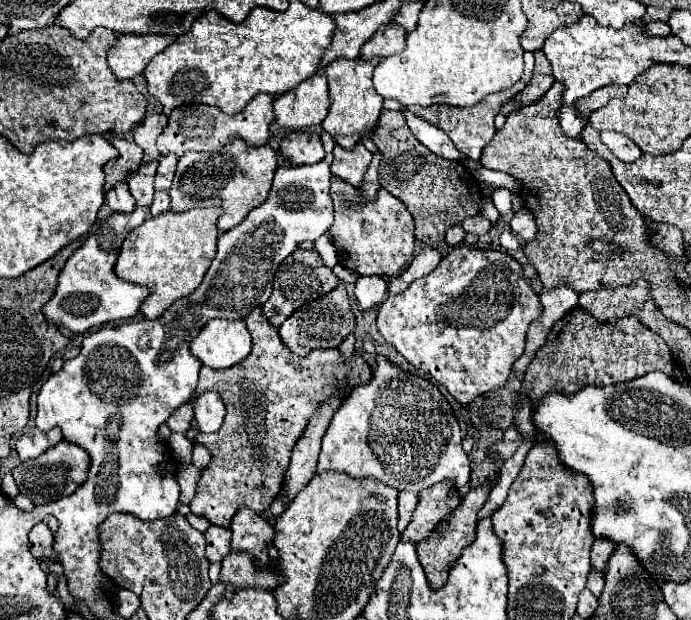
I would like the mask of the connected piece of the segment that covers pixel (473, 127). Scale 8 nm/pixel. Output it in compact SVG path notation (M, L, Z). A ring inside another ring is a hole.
M525 52L525 72L521 76L521 80L517 84L513 84L511 88L507 90L501 90L501 92L495 92L495 94L489 94L485 100L481 100L479 104L475 104L473 108L455 108L455 106L427 106L427 108L419 108L419 106L411 106L407 110L411 110L415 116L435 124L437 128L441 128L455 144L455 148L459 152L463 152L467 158L471 160L479 160L481 158L481 150L491 142L493 134L495 134L495 126L493 126L493 120L495 116L499 114L501 106L513 98L515 94L519 94L531 80L533 76L533 68L535 68L535 58L533 58L533 52Z

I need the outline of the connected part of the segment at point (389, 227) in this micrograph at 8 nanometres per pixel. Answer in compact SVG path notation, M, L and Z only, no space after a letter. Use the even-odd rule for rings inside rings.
M333 176L331 182L335 220L329 230L329 238L337 248L339 264L361 276L397 276L409 264L415 250L415 226L407 206L399 198L391 196L385 188L379 190L375 202L367 202L355 186L349 186L337 176Z

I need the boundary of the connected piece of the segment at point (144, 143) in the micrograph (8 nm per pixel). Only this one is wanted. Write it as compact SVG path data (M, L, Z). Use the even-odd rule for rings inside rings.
M151 114L133 130L133 140L145 150L143 162L149 164L149 162L159 158L159 150L155 146L155 140L165 130L165 126L167 126L165 114Z

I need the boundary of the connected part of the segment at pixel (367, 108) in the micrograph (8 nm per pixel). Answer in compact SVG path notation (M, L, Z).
M337 58L325 68L325 76L329 80L329 96L331 96L331 108L327 118L323 120L323 130L327 130L335 142L347 150L351 150L363 134L369 134L379 120L379 114L383 110L383 96L379 96L373 88L371 76L375 66L381 58L373 60L349 60L349 58Z

